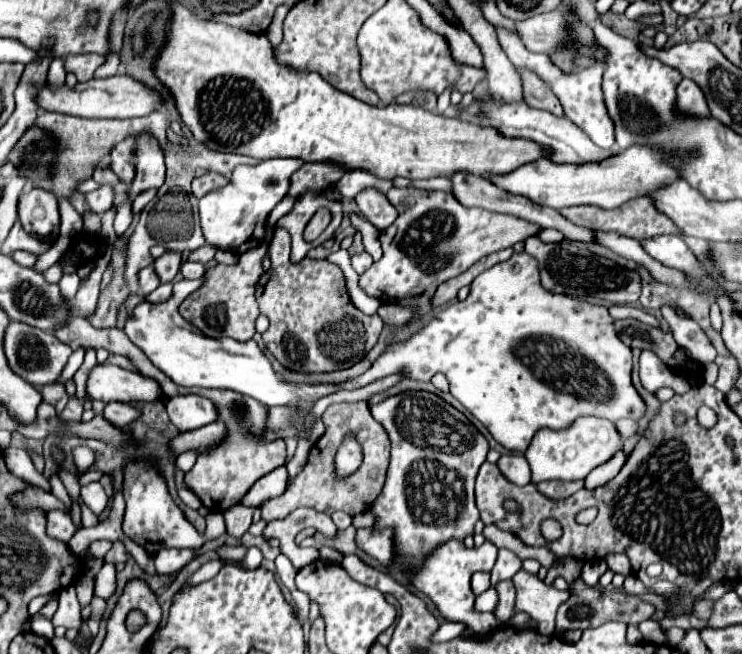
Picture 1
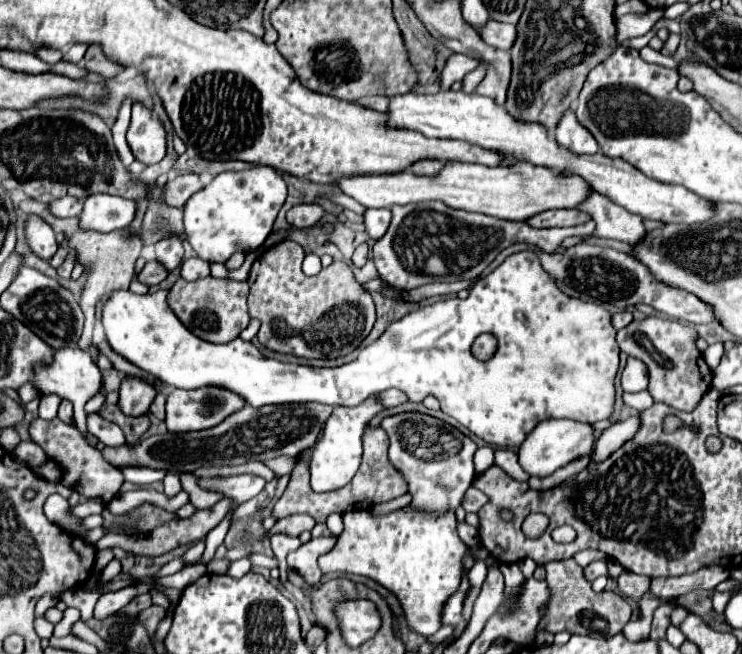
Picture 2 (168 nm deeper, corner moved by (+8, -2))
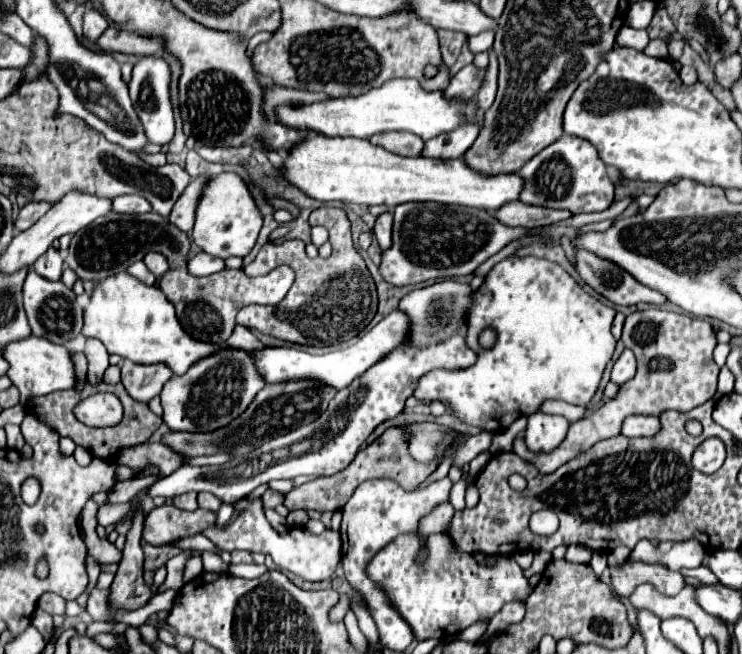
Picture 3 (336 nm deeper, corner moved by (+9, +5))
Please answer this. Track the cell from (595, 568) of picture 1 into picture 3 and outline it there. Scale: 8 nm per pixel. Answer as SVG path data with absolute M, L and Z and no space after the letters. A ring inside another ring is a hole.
M640 540L636 550L630 554L634 560L644 562L660 562L670 570L680 568L698 568L706 548L698 540L684 540L684 542L660 542L660 546L652 546L648 540Z

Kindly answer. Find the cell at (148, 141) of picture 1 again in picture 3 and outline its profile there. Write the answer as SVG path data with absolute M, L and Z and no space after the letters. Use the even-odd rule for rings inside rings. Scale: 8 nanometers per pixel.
M142 56L134 68L132 68L132 78L128 82L130 98L132 104L146 128L146 136L150 142L166 146L172 136L174 136L174 108L170 102L170 64L164 58L154 58L154 56Z

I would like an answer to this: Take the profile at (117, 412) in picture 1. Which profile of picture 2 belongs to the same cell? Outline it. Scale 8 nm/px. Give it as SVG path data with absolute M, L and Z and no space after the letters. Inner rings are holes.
M125 377L123 385L119 389L119 407L123 409L123 413L127 413L131 417L139 417L139 415L147 413L155 395L157 395L157 391L153 391L153 387L149 387L149 383L141 383L139 379ZM143 399L145 399L145 409L143 409Z

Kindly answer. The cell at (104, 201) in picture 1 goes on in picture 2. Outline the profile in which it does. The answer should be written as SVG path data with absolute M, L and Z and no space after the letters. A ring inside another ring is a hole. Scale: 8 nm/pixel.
M61 197L51 203L51 211L57 217L77 217L83 211L83 201L77 197Z

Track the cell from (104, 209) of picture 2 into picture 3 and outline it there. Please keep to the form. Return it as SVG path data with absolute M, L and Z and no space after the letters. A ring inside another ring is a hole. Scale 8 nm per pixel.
M118 196L114 198L112 210L120 214L144 214L144 212L150 212L152 206L142 196Z

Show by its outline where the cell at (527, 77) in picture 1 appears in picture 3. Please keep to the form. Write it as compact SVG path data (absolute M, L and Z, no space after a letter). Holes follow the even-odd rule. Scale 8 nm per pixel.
M490 52L490 68L488 68L488 76L484 80L484 88L480 90L480 96L478 96L478 108L480 112L486 112L492 102L494 102L494 96L496 96L496 76L498 76L498 60L494 56L494 52Z

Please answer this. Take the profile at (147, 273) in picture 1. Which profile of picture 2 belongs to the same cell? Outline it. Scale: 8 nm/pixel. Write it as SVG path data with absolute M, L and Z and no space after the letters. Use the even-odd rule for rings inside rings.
M149 261L149 263L141 269L141 273L137 275L137 279L139 279L141 283L149 285L149 287L161 283L165 277L167 277L167 271L165 271L157 261Z

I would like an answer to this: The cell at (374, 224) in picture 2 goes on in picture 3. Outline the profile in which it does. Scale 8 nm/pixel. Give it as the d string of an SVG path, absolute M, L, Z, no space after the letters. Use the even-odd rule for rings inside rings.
M382 214L376 220L374 236L376 236L382 250L388 250L392 246L392 214Z

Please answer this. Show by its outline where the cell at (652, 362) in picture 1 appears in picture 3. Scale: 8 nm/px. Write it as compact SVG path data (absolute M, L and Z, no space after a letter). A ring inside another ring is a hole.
M624 350L620 354L620 358L614 362L612 366L612 374L610 374L610 382L616 382L616 384L624 384L628 382L632 376L636 374L636 360L634 360L634 354L630 350Z

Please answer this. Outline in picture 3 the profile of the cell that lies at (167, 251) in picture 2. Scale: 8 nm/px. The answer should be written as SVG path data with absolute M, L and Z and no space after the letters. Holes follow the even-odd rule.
M198 176L194 178L188 188L182 192L180 200L174 204L174 210L170 214L170 220L172 224L176 224L180 230L184 232L190 232L192 226L194 226L194 214L196 214L196 206L198 206L198 200L202 196L202 190L208 182L208 176Z

